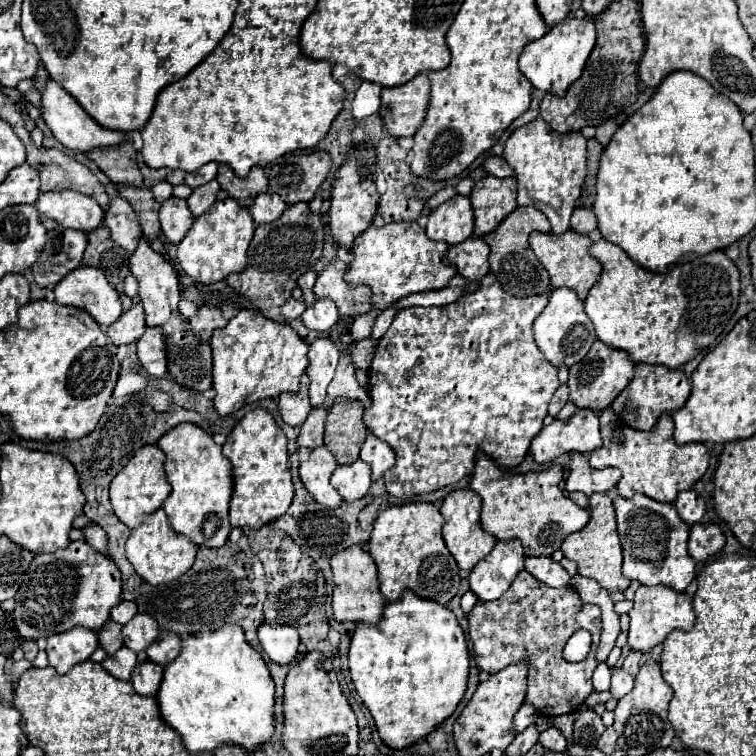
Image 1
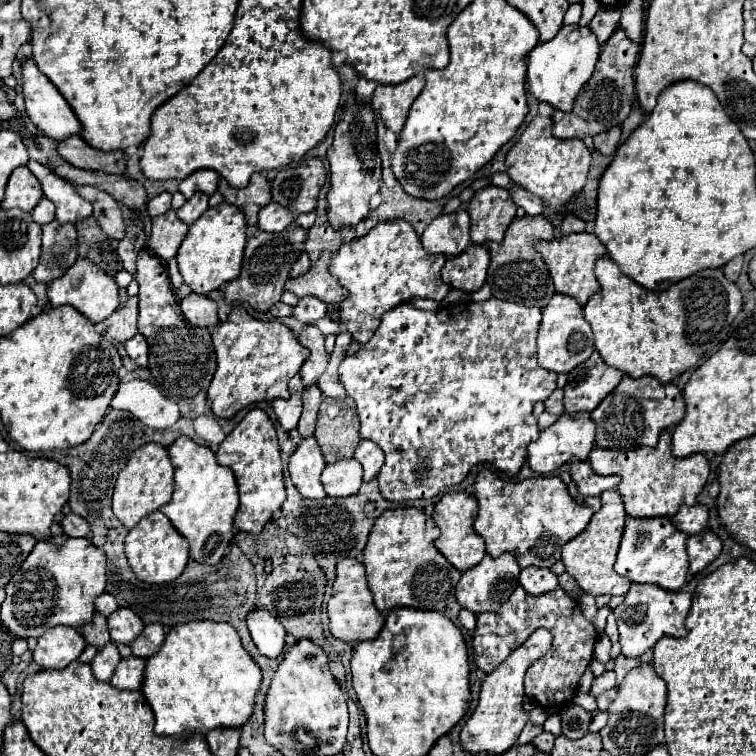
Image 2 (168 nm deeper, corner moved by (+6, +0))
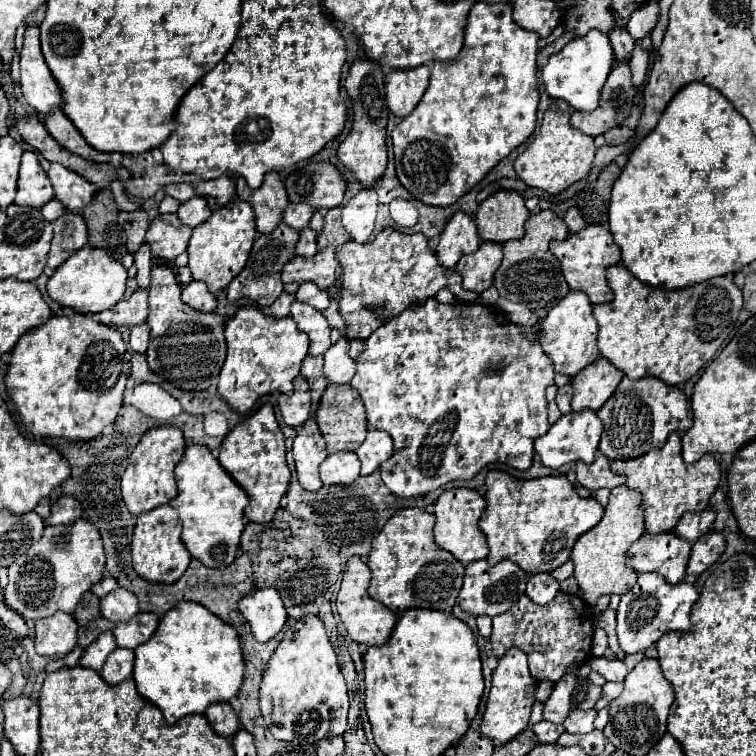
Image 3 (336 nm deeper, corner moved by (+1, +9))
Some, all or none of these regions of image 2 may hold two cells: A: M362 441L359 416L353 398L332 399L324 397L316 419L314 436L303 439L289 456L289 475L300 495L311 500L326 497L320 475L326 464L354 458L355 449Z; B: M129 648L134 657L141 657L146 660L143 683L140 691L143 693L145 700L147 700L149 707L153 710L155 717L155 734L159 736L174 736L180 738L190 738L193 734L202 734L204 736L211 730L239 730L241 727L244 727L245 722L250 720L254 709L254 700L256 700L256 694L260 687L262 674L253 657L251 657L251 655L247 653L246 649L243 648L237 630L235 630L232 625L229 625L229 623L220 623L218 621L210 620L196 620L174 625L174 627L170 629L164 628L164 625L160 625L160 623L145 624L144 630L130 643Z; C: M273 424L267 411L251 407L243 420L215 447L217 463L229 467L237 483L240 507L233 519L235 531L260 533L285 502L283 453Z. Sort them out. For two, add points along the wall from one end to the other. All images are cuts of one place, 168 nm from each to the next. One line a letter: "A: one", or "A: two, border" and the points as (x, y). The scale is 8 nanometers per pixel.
A: two, border (314, 435), (314, 439), (326, 463)
B: two, border (167, 629), (160, 646), (145, 659)
C: one

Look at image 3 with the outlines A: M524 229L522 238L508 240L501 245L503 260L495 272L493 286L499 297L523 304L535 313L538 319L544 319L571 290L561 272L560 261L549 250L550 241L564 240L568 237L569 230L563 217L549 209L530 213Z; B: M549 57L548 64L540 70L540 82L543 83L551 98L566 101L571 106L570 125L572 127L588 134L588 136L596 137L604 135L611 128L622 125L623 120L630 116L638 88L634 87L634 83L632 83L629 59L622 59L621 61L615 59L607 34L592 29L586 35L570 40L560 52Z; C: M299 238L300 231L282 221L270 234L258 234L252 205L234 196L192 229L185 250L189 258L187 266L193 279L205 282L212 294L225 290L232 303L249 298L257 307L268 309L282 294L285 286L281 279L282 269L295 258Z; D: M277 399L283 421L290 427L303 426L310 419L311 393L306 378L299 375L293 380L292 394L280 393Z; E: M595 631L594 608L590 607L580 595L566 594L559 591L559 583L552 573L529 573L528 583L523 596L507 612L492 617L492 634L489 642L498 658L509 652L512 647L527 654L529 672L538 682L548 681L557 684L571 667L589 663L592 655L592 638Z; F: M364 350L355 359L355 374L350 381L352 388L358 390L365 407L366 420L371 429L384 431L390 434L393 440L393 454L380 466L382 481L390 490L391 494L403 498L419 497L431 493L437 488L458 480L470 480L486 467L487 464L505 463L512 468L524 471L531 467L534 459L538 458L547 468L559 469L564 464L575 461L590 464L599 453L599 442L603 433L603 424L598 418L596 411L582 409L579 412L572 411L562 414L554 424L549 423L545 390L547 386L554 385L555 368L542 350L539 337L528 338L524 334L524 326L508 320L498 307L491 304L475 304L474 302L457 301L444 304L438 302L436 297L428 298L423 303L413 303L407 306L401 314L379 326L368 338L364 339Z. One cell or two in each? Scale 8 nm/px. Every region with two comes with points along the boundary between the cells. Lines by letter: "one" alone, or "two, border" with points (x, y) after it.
A: one
B: two, border (616, 60), (610, 67), (607, 77), (599, 90), (597, 105), (591, 110), (572, 110)
C: two, border (258, 234), (249, 250), (245, 264), (223, 289)
D: one
E: two, border (558, 590), (549, 601), (540, 604), (524, 593)
F: two, border (550, 425), (533, 442), (536, 457)

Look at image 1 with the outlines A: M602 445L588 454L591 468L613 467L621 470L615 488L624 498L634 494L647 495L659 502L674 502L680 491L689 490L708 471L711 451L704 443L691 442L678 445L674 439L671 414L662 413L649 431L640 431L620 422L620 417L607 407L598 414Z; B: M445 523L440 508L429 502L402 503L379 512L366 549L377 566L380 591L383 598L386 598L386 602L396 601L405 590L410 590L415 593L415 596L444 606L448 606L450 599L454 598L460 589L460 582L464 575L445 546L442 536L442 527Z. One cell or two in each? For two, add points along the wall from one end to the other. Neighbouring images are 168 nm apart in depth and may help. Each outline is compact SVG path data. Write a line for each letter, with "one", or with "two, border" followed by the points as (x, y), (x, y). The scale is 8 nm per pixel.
A: one
B: one

